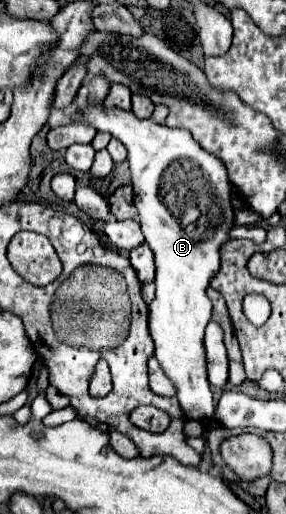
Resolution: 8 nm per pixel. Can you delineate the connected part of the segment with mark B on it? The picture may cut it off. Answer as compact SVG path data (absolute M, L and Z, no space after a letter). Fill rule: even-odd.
M99 105L87 109L87 113L77 111L77 121L87 121L95 125L97 131L111 133L127 147L139 223L145 243L155 255L157 295L149 303L149 331L155 339L155 357L163 373L175 385L175 397L185 417L205 421L215 411L203 347L203 331L211 319L211 301L205 291L219 271L221 247L229 241L229 231L235 225L231 205L233 185L227 177L227 169L223 161L207 153L187 129L171 129L153 119L137 119L131 111ZM189 205L199 209L199 217L185 225L181 217Z

